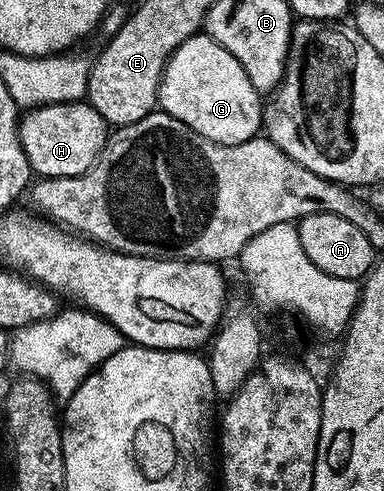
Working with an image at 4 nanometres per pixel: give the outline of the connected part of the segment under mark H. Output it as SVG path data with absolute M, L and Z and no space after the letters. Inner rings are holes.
M86 102L46 104L22 113L19 137L36 177L80 176L90 170L103 153L109 139L109 125L94 106Z

